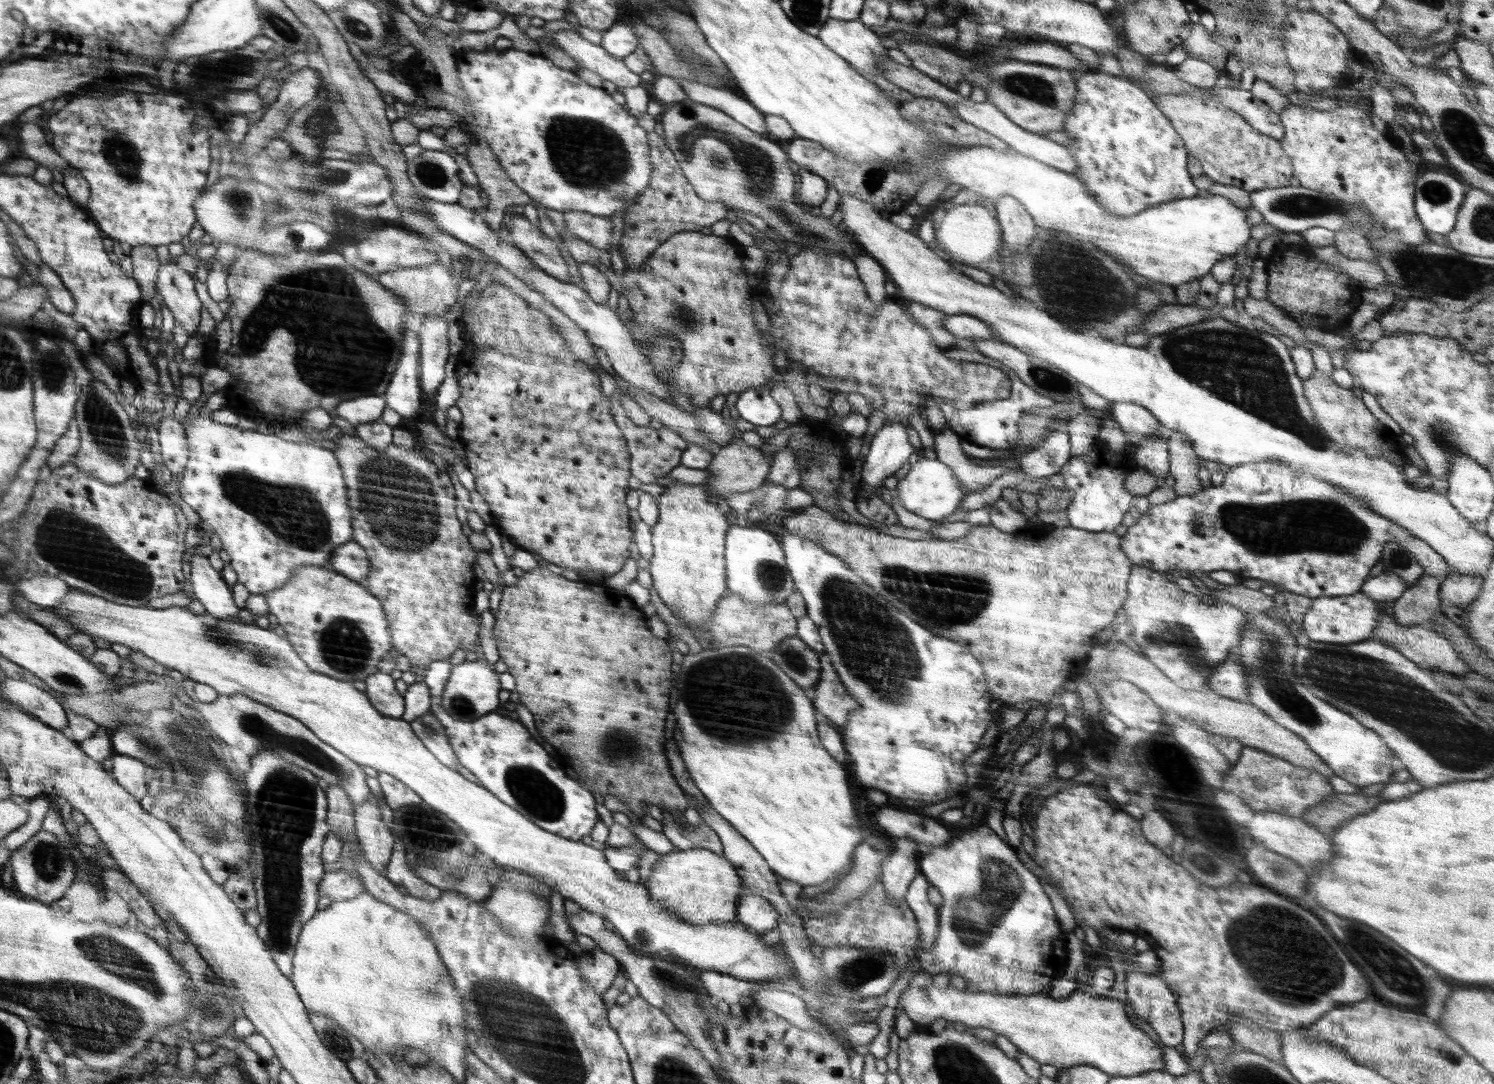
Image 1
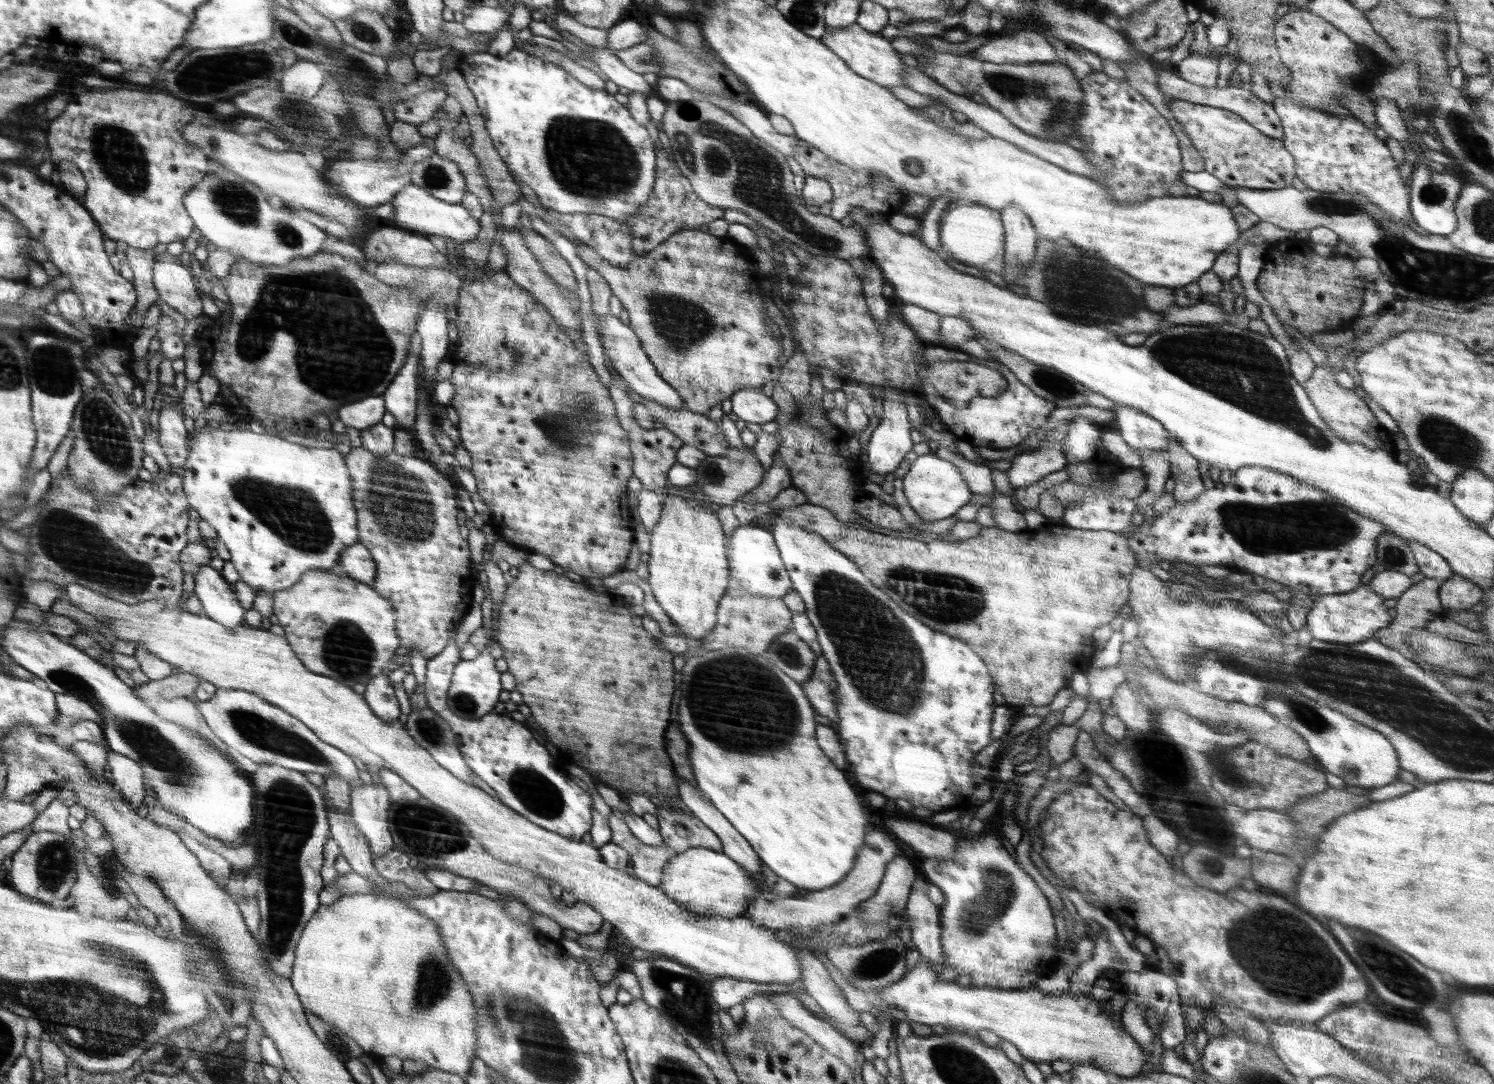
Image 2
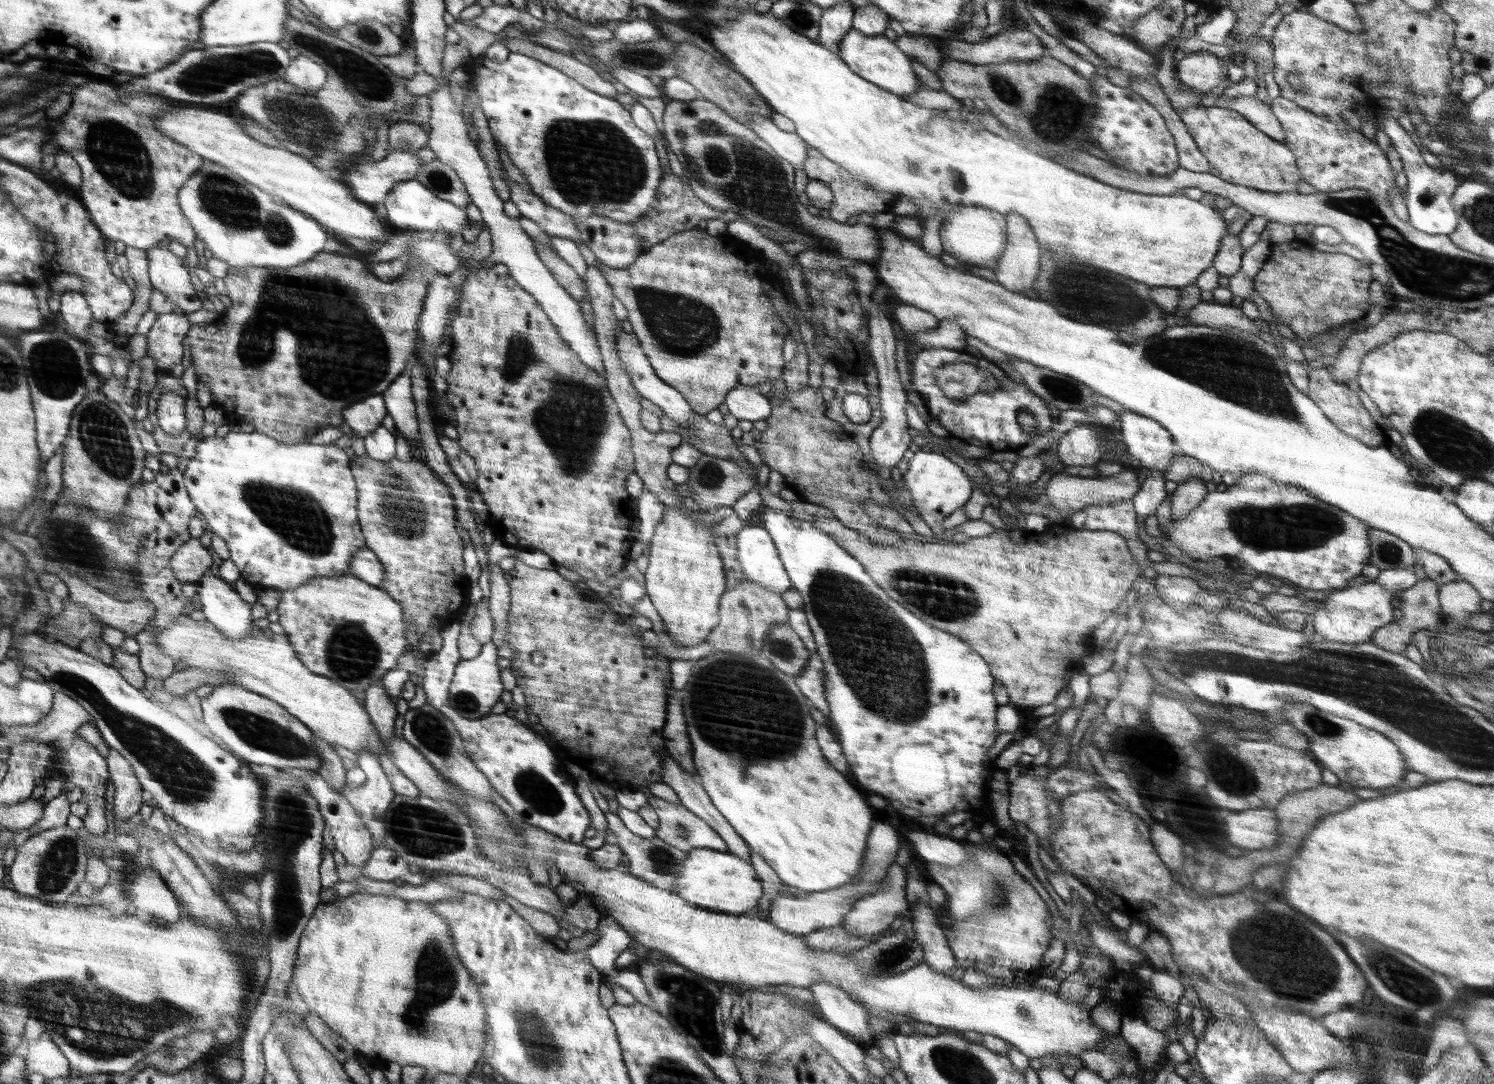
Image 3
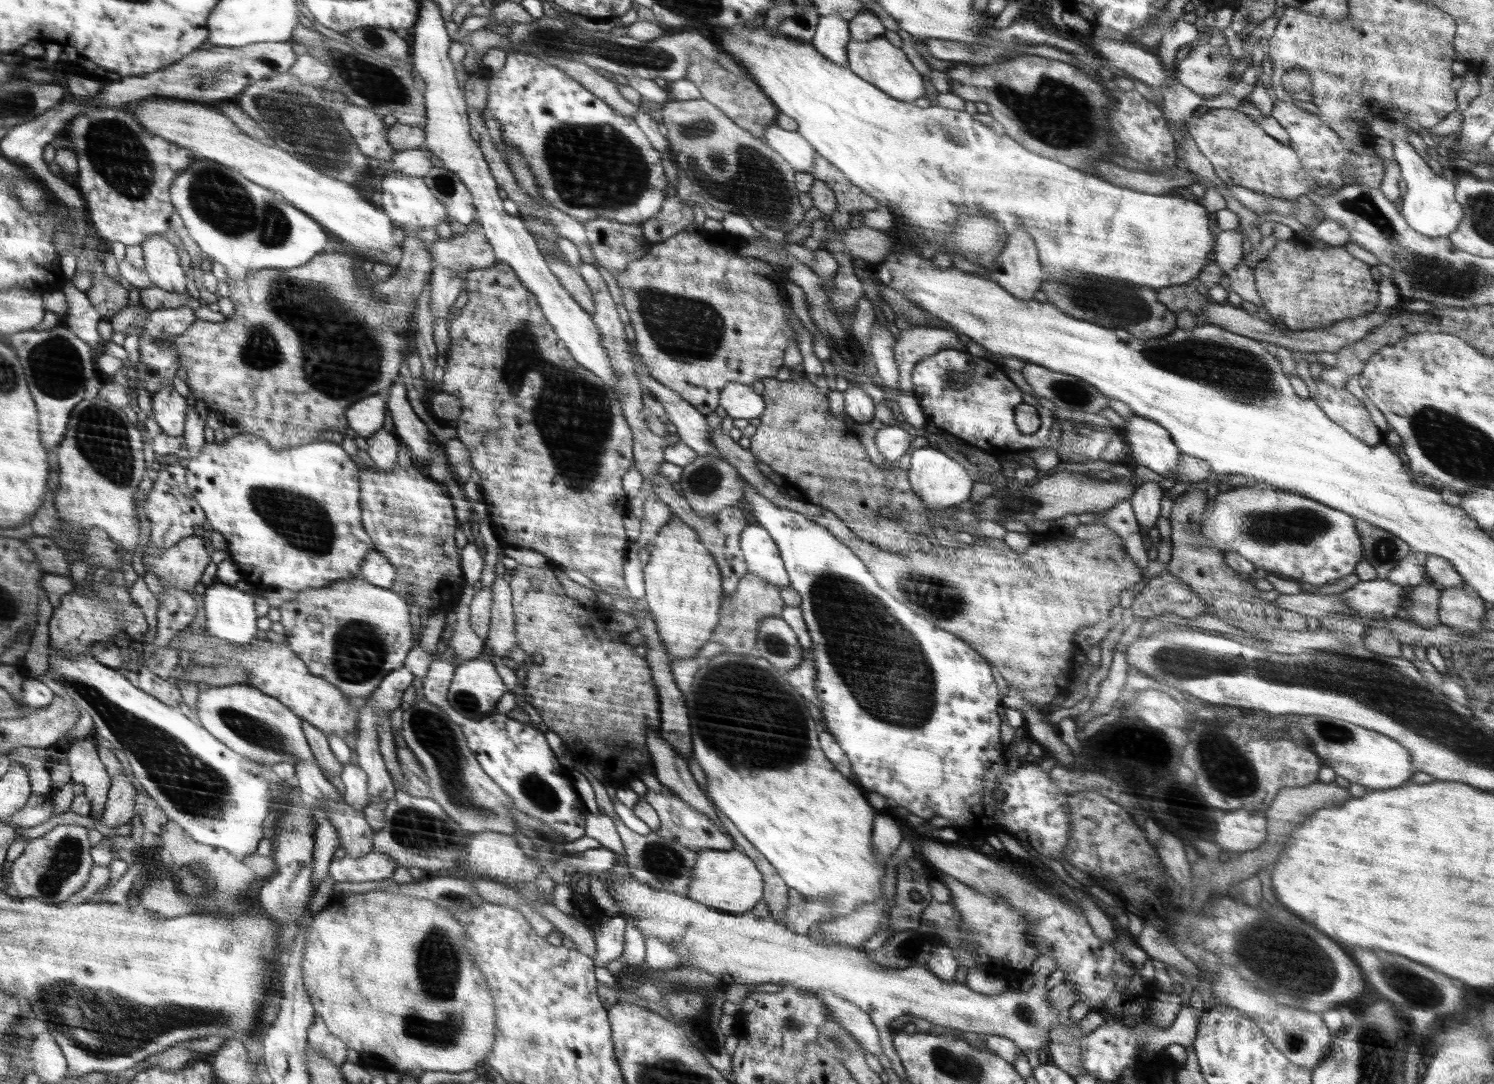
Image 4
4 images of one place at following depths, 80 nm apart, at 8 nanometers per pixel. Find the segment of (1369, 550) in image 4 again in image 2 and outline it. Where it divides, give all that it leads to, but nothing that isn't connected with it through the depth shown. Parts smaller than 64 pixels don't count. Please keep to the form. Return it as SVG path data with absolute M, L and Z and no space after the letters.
M1387 531L1383 532L1376 542L1375 562L1382 564L1384 570L1396 570L1410 577L1419 572L1419 566L1413 552L1402 537Z

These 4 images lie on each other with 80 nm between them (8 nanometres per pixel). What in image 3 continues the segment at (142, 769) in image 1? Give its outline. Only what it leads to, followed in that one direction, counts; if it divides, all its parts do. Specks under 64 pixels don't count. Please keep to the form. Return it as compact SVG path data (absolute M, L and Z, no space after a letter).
M109 749L107 759L112 784L116 787L112 814L109 817L114 822L124 822L138 813L140 806L144 803L142 800L143 786L137 779L131 762L117 750Z

